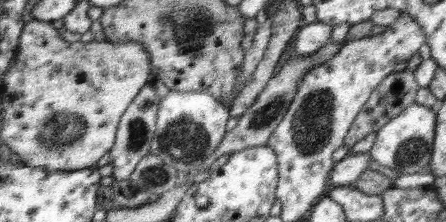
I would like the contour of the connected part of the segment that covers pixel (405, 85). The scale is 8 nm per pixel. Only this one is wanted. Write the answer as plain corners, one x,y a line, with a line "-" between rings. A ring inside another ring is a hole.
407,69
393,72
381,81
349,129
346,141
349,150
369,133
378,132
389,120
399,116
405,108
415,103
419,89
415,73

